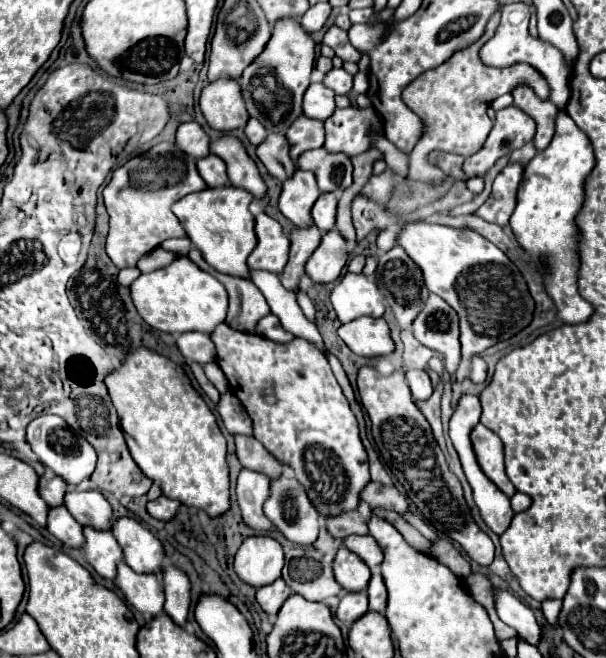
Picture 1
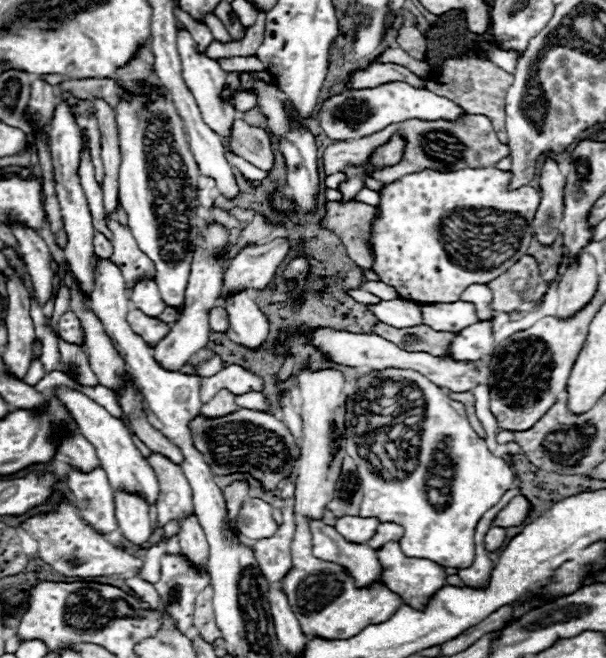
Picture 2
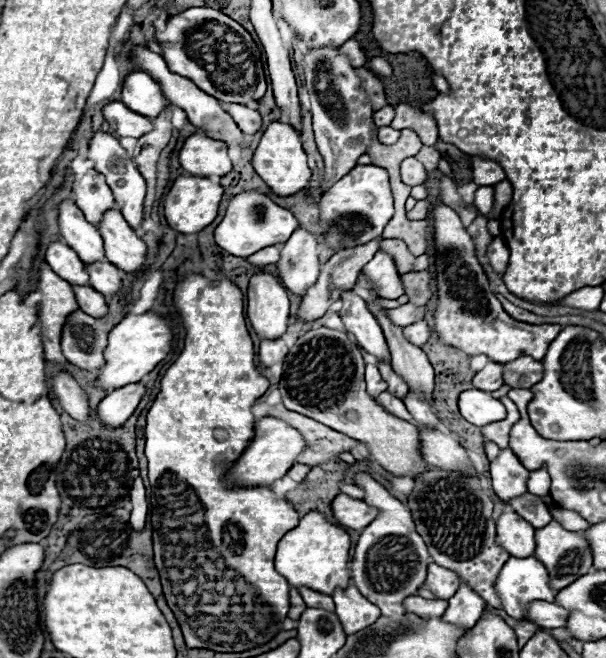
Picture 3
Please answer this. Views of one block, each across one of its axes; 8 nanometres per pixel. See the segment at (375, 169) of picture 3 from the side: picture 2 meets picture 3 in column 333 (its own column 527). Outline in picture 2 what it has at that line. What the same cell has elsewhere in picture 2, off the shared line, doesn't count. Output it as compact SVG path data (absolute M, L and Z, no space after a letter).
M466 168L466 170L458 170L458 172L436 172L436 170L420 170L414 174L408 174L396 182L388 182L384 184L382 190L378 190L380 194L380 202L376 204L376 212L378 216L372 222L370 228L370 246L372 246L372 272L378 276L380 282L392 286L398 292L398 298L402 300L410 300L410 302L422 302L422 304L450 304L454 300L460 298L460 294L470 286L470 284L488 284L490 280L494 280L494 276L500 276L502 272L506 272L506 268L510 268L514 262L518 262L532 240L532 218L534 212L540 204L540 192L532 186L522 186L514 192L508 190L508 180L510 180L510 172L498 170L498 168Z

